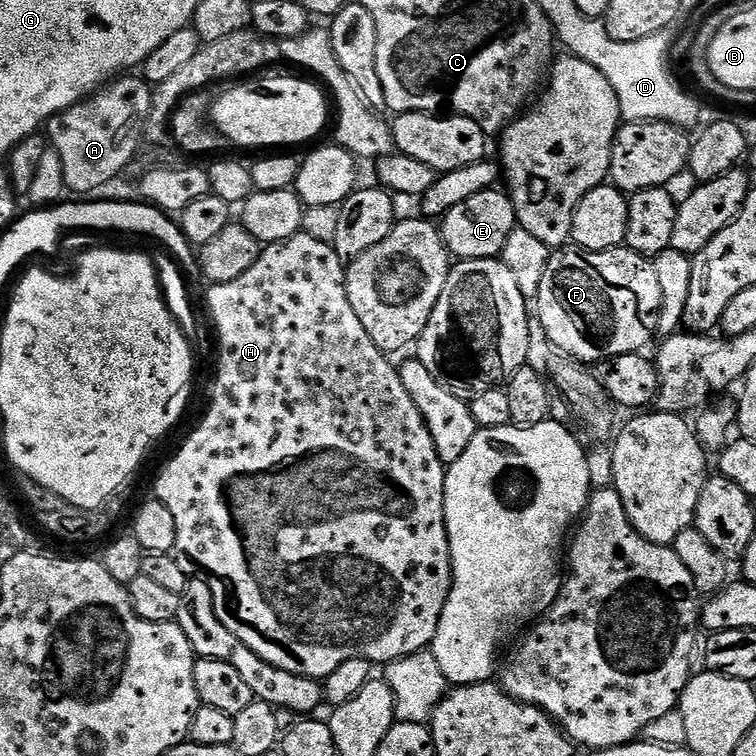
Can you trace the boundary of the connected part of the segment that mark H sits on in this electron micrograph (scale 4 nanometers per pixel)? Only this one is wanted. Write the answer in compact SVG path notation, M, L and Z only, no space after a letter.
M297 234L297 235L295 235L295 236L291 236L291 238L289 238L289 239L288 239L288 240L283 240L283 241L282 241L282 242L278 242L278 243L277 243L277 244L270 244L270 245L267 245L267 247L265 247L265 248L264 248L264 249L263 249L263 251L261 251L261 254L260 254L260 256L259 256L259 258L257 258L257 260L256 260L256 261L255 261L255 262L254 262L254 266L250 266L250 270L246 270L246 274L242 274L242 275L240 275L240 277L238 277L238 278L234 278L234 282L222 282L222 283L221 283L221 284L213 284L213 285L211 285L211 287L209 287L209 288L208 288L208 289L207 289L207 290L208 290L208 291L209 291L209 292L208 292L208 316L209 316L209 318L210 318L210 319L212 319L212 324L213 324L213 326L214 326L214 327L216 327L216 344L217 344L217 346L218 346L218 347L220 347L220 357L218 357L218 358L217 358L217 360L216 360L216 381L214 381L214 382L213 382L213 384L212 384L212 397L210 397L210 398L209 398L209 400L208 400L208 409L206 409L206 410L205 410L205 412L204 412L204 417L202 417L202 418L201 418L201 420L200 420L200 425L198 425L198 426L197 426L197 428L196 428L196 429L194 429L194 430L193 430L193 432L192 432L192 433L190 433L190 434L189 434L189 436L188 436L188 437L186 437L186 438L185 438L185 440L184 440L184 445L182 445L182 446L181 446L181 448L180 448L180 449L178 449L178 450L177 450L177 452L176 452L176 453L174 453L174 454L173 454L173 456L172 456L172 457L170 457L170 458L169 458L169 460L168 460L168 465L166 465L166 466L165 466L165 468L164 468L164 469L162 469L162 470L161 470L161 472L160 472L160 473L158 473L158 474L157 474L157 476L156 476L156 492L154 492L154 496L155 496L155 499L157 499L157 500L160 500L160 501L161 501L161 502L162 502L162 506L166 506L166 510L170 510L170 514L174 514L174 530L175 530L175 531L176 531L176 546L175 546L175 549L174 549L174 552L175 552L175 555L176 555L176 556L177 556L177 557L180 557L180 558L182 558L182 559L181 559L181 560L180 560L180 561L179 561L179 563L180 563L180 566L181 566L181 569L182 569L182 570L183 570L183 571L184 571L184 573L185 573L185 575L186 575L186 576L187 576L187 577L188 577L188 578L195 578L195 579L197 579L197 580L201 580L201 581L202 581L202 582L206 582L206 586L210 586L210 594L211 594L211 595L212 595L212 601L213 601L213 602L214 602L214 614L218 614L218 622L222 622L222 626L226 626L226 630L230 630L230 634L234 634L234 638L238 638L238 639L239 639L239 640L241 640L241 641L242 641L242 642L243 642L243 644L244 644L244 645L246 645L246 647L247 647L247 648L249 648L249 649L250 649L250 650L254 650L254 654L258 654L258 658L262 658L262 659L263 659L263 660L265 660L265 661L266 661L266 662L270 662L270 666L276 666L276 667L277 667L277 668L278 668L278 670L286 670L286 671L287 671L287 672L289 672L289 673L290 673L290 674L294 674L294 675L295 675L295 676L308 676L308 677L310 677L310 678L311 678L311 679L312 679L312 680L319 680L319 681L323 681L323 679L324 679L324 677L326 677L326 676L329 676L329 675L330 675L330 674L334 674L334 670L338 670L338 666L342 666L342 662L350 662L350 658L362 658L362 659L363 659L363 660L369 660L369 662L370 662L370 663L372 663L372 665L373 665L373 666L383 666L383 665L386 665L386 664L388 664L388 663L390 663L390 662L391 662L391 660L401 660L401 659L402 659L402 658L406 658L406 657L407 657L407 656L409 656L409 655L410 655L410 654L414 654L414 653L415 653L415 652L422 652L422 651L425 651L425 649L427 649L427 648L428 648L428 647L429 647L429 645L431 645L431 643L432 643L432 639L433 639L433 638L434 638L434 634L435 634L435 633L436 633L436 631L437 631L437 630L438 630L438 618L439 618L439 617L440 617L440 615L441 615L441 614L442 614L442 610L443 610L443 609L444 609L444 607L445 607L445 606L446 606L446 598L447 598L447 597L448 597L448 595L449 595L449 594L450 594L450 590L451 590L451 589L452 589L452 559L451 559L451 558L450 558L450 542L449 542L449 541L448 541L448 531L447 531L447 530L446 530L446 522L445 522L445 521L444 521L444 478L445 478L445 475L446 475L446 466L445 466L445 465L444 465L444 463L442 463L442 462L441 462L441 460L440 460L440 459L439 459L439 458L438 458L438 450L434 450L434 438L430 438L430 430L429 430L429 429L428 429L428 427L427 427L427 426L426 426L426 422L425 422L425 421L424 421L424 419L423 419L423 418L422 418L422 414L421 414L421 413L420 413L420 411L419 411L419 410L418 410L418 406L414 406L414 398L410 398L410 394L406 394L406 386L402 386L402 378L401 378L401 377L400 377L400 370L399 370L399 367L397 367L397 365L396 365L396 364L395 364L395 363L394 363L394 364L393 364L393 365L392 365L392 364L391 364L391 362L390 362L390 361L388 361L388 360L391 360L391 359L389 359L389 357L388 357L388 356L387 356L387 355L385 355L385 353L383 353L383 352L381 352L381 350L380 350L380 348L379 348L379 347L378 347L378 346L374 346L374 342L373 342L373 341L372 341L372 339L371 339L371 338L370 338L370 334L366 334L366 326L362 326L362 322L358 322L358 314L354 314L354 306L350 306L350 298L349 298L349 297L348 297L348 292L347 292L347 291L346 291L346 290L345 290L345 288L344 288L344 282L345 282L345 279L346 279L346 264L345 264L345 261L343 261L343 260L341 260L341 258L340 258L340 255L339 255L339 254L338 254L338 253L337 253L337 252L336 252L336 249L335 249L335 248L333 248L333 247L332 247L332 245L331 245L331 244L327 244L327 243L326 243L326 242L318 242L318 241L317 241L317 240L315 240L315 239L314 239L314 238L310 238L310 237L309 237L309 236L306 236L306 235L303 235L303 234Z

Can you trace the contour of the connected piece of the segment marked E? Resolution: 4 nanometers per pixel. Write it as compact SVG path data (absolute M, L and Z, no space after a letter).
M489 190L474 194L474 198L466 198L466 202L454 206L454 210L442 218L439 229L445 246L457 261L490 260L503 253L506 238L510 238L517 226L511 195L504 190Z

